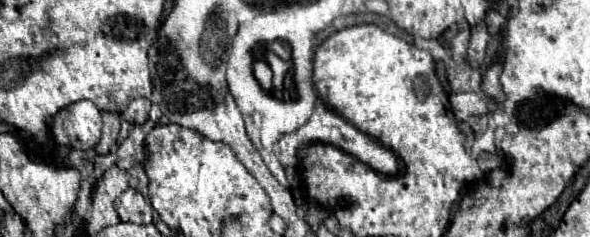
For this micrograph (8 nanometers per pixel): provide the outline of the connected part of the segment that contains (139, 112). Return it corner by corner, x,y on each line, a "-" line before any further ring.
138,97
138,99
132,99
128,103
128,107
124,109
124,119
132,125
142,125
146,119
148,119
148,111
150,111
150,101
144,99
144,97

